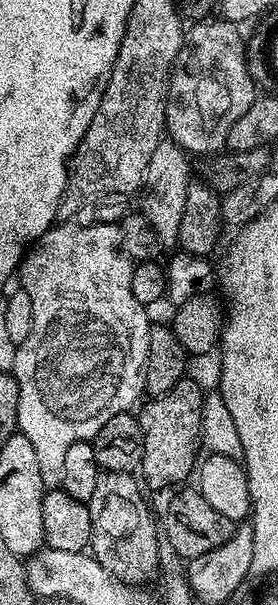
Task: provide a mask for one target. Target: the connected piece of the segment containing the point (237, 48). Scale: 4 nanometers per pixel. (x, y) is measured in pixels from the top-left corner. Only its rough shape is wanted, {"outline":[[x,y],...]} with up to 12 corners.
{"outline":[[195,21],[166,87],[165,133],[226,146],[256,97],[235,23]]}

